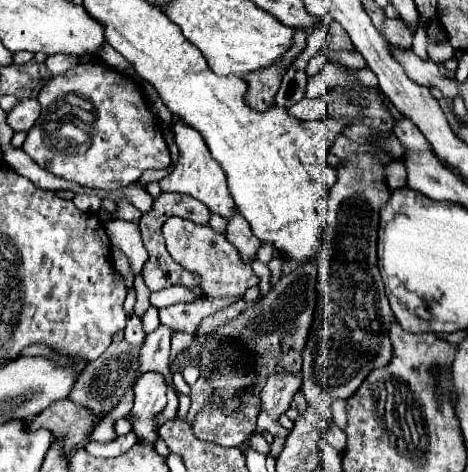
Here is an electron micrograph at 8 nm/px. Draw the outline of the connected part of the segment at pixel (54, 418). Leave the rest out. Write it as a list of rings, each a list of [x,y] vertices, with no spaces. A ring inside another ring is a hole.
[[[71,399],[55,401],[43,413],[33,417],[29,423],[31,429],[49,429],[53,437],[65,437],[65,451],[77,447],[97,425],[91,419],[91,411],[87,407],[79,407],[79,403],[71,403]]]

